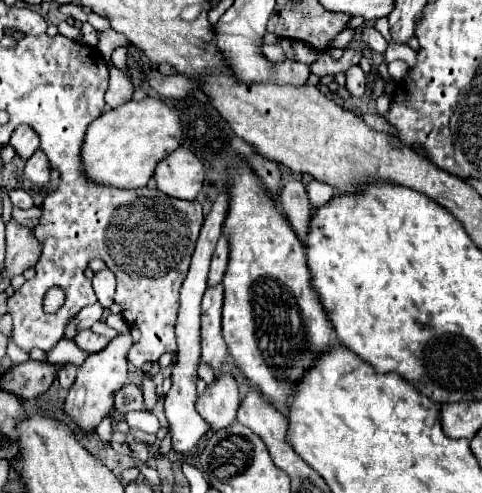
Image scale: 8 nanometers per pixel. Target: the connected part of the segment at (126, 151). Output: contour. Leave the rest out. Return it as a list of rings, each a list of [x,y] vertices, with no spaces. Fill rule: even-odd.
[[[159,98],[129,100],[119,108],[103,112],[87,128],[81,160],[89,180],[115,188],[141,188],[151,180],[155,166],[181,144],[181,118],[175,106]]]

